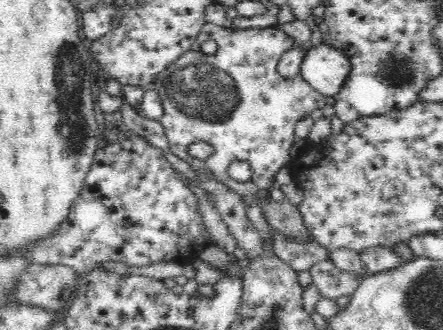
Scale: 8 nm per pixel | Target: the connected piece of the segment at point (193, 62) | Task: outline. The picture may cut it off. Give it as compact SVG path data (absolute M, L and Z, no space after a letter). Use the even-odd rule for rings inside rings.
M207 23L204 27L202 27L200 36L198 36L196 43L192 46L192 50L190 50L190 52L186 52L186 54L184 54L184 56L182 56L174 64L171 64L171 66L167 68L164 77L152 86L157 89L161 99L163 100L164 117L160 122L162 127L164 127L165 134L169 140L169 148L171 152L185 160L192 168L207 168L207 170L211 170L217 178L223 180L228 186L231 186L236 192L239 192L244 197L250 196L250 194L254 194L254 192L257 192L260 189L270 189L278 170L280 170L286 162L289 162L292 159L290 158L290 148L294 144L295 128L298 122L300 122L300 120L304 120L306 116L310 116L310 113L314 110L322 110L326 106L327 96L320 94L320 92L318 92L311 84L308 84L303 79L301 73L296 74L296 76L288 77L282 76L278 72L278 63L282 57L282 54L287 52L290 48L293 48L293 44L294 42L286 36L286 34L284 34L284 31L280 31L276 29L276 27L233 27L229 29L223 28L222 26L216 26L211 23ZM208 40L214 40L214 42L218 45L218 50L216 50L215 54L204 54L204 52L202 52L201 46ZM197 142L208 143L208 145L212 147L210 156L206 156L206 158L198 158L197 156L192 156L190 154L190 146ZM234 161L246 162L250 165L250 170L252 170L252 178L250 178L250 180L234 180L234 178L230 178L230 174L228 174L228 166L230 166L230 164Z

